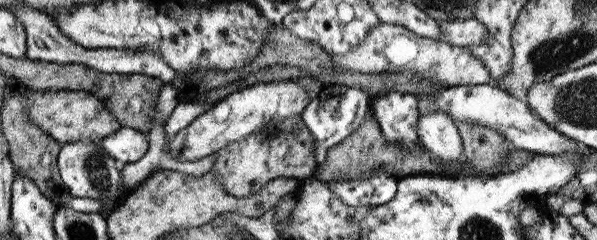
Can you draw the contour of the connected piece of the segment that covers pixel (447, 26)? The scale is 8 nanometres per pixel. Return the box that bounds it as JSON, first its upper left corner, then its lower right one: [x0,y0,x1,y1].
[440,19,489,46]

